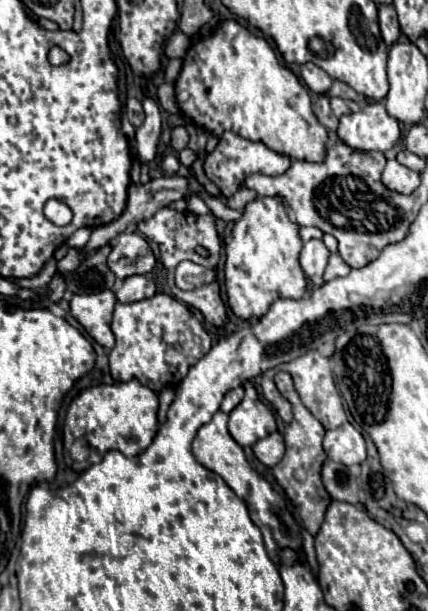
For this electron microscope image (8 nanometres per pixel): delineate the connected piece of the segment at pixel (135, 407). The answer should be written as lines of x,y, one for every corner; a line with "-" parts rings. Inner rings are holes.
138,380
120,384
100,384
84,390
68,408
66,428
74,438
82,438
90,444
92,452
104,456
110,450
118,450
124,456
136,456
144,452
158,430
156,420
158,398
156,394
142,386

